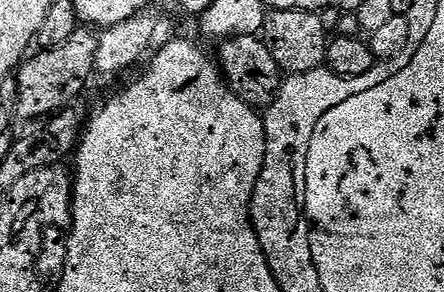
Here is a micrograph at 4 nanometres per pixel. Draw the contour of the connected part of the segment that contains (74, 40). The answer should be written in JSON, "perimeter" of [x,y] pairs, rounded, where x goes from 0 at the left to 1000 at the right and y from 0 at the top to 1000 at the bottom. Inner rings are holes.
{"perimeter":[[[176,89],[169,116],[142,158],[104,164],[86,175],[86,192],[68,188],[45,223],[36,250],[38,377],[56,418],[83,418],[108,404],[122,384],[135,384],[167,353],[164,342],[191,301],[191,284],[214,260],[214,171],[218,168],[221,113],[200,89]]]}

